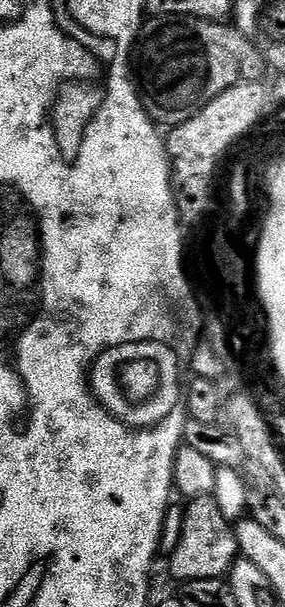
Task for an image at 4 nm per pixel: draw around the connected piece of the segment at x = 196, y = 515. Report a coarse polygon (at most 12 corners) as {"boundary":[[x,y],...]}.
{"boundary":[[214,496],[184,508],[175,580],[222,578],[238,555]]}

